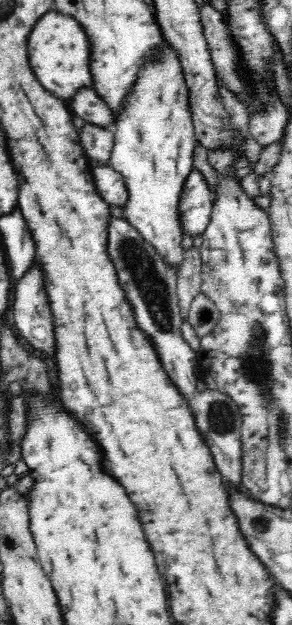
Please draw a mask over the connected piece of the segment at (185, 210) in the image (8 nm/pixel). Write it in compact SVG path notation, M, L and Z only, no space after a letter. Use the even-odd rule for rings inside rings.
M192 167L185 178L179 202L185 235L196 237L203 233L211 217L213 202L214 195L205 175L197 167Z

